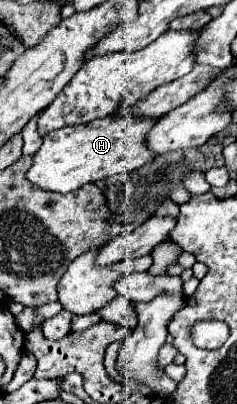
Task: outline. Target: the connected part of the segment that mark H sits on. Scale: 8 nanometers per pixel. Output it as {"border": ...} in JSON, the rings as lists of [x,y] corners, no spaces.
{"border":[[[104,117],[84,125],[70,125],[52,131],[44,137],[40,149],[34,153],[32,165],[26,171],[26,179],[42,191],[70,193],[98,179],[120,175],[124,171],[132,173],[154,159],[148,147],[144,147],[144,131],[148,131],[152,123],[156,121],[126,121],[122,117]]]}

